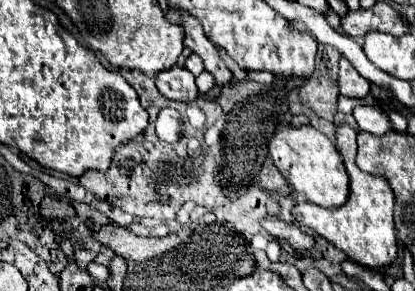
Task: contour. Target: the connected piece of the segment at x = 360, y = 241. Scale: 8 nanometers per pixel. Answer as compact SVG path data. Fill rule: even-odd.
M341 125L337 129L337 145L343 155L347 173L351 177L349 201L339 209L325 209L325 207L317 207L315 203L301 201L293 207L293 217L301 225L309 227L315 235L323 237L325 241L341 249L353 263L361 267L369 267L373 271L383 271L397 259L399 253L395 227L393 227L393 193L383 177L363 173L355 165L355 153L357 153L355 135L357 133L347 125Z

